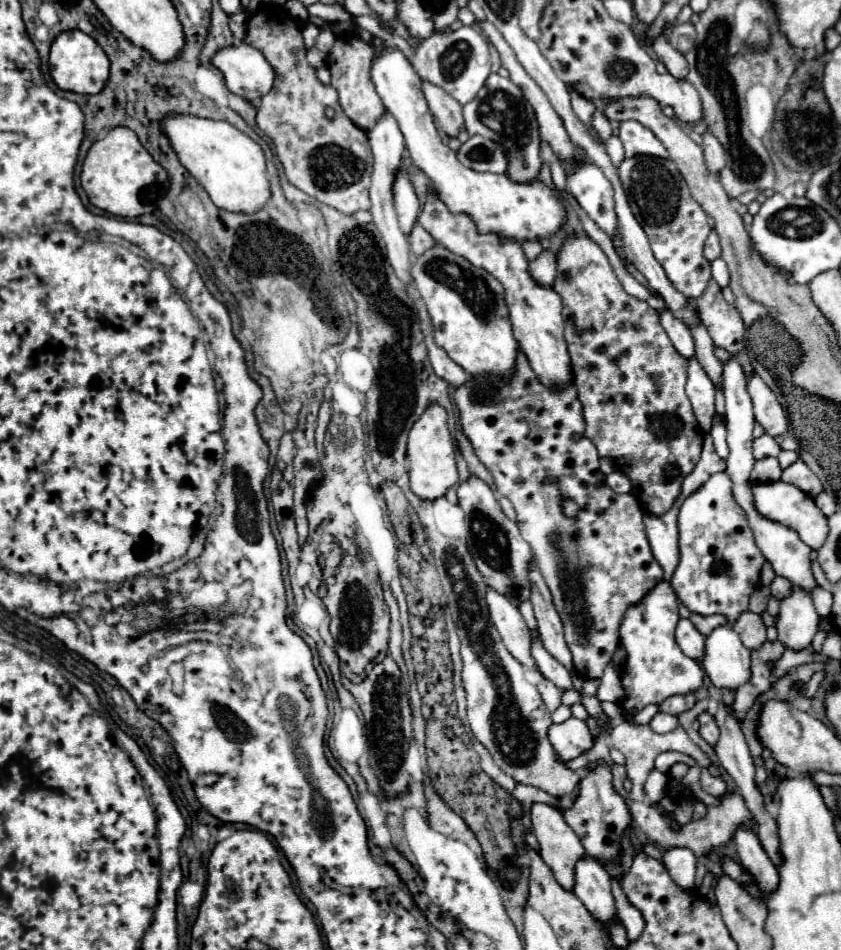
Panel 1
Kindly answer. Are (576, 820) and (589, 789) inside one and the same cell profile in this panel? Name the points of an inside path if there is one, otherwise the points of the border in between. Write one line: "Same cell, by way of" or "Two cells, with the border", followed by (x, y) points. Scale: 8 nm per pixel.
Same cell, by way of (584, 803)

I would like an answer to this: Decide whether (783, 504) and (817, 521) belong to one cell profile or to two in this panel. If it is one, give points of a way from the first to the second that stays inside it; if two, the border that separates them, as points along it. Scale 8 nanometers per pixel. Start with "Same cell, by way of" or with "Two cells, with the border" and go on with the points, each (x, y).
Same cell, by way of (800, 513)

